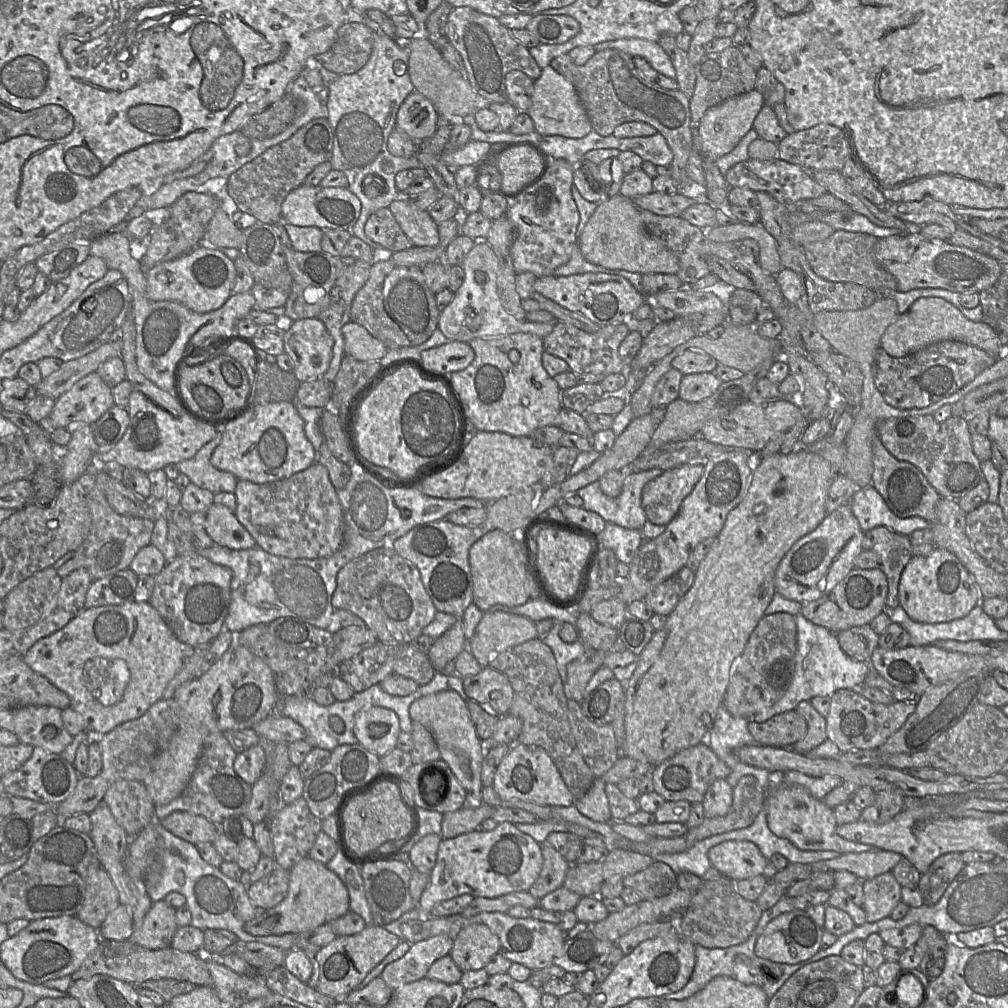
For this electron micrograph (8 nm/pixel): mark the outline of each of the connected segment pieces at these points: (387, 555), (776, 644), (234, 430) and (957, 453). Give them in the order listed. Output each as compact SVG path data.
M381 547L351 560L337 574L337 586L332 595L334 609L345 609L360 617L380 642L408 645L419 637L438 611L425 590L418 568L400 556L393 547Z
M787 612L764 615L749 636L743 652L734 659L723 703L731 715L750 718L773 706L791 685L797 654L797 627L795 616Z
M291 401L253 406L243 417L228 423L221 432L222 440L214 450L210 462L213 467L232 473L238 480L258 484L276 481L305 470L317 461L317 452L305 435L304 421Z
M932 415L880 419L877 435L896 459L916 466L941 497L958 501L983 478L981 464L971 444L968 420L951 416L938 422Z

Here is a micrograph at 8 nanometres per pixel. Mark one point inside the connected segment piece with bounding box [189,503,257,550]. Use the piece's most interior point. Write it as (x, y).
(220, 523)

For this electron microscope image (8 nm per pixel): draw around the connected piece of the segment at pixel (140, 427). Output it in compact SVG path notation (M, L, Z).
M136 390L130 394L127 409L130 423L123 437L112 448L101 449L97 453L97 461L87 471L109 472L130 467L149 473L163 469L169 464L178 464L193 458L220 431L210 425L194 421L185 413L181 417L173 417Z

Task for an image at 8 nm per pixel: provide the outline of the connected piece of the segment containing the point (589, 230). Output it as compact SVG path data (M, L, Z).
M621 194L599 202L579 237L579 248L583 258L605 268L626 270L641 275L676 274L680 267L678 258L659 238L646 230L640 210L631 198Z

